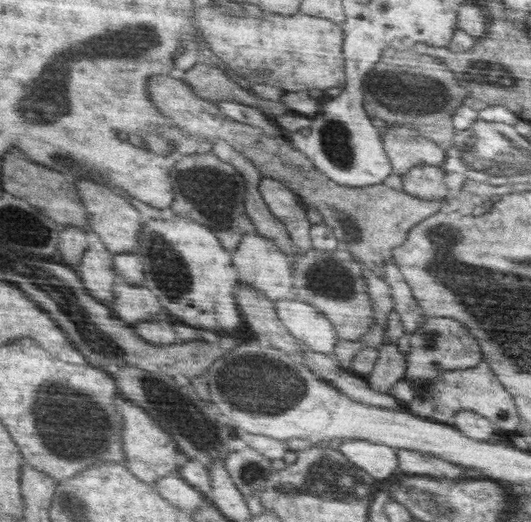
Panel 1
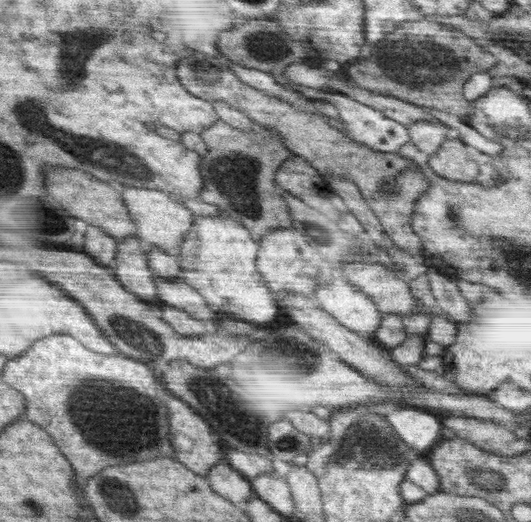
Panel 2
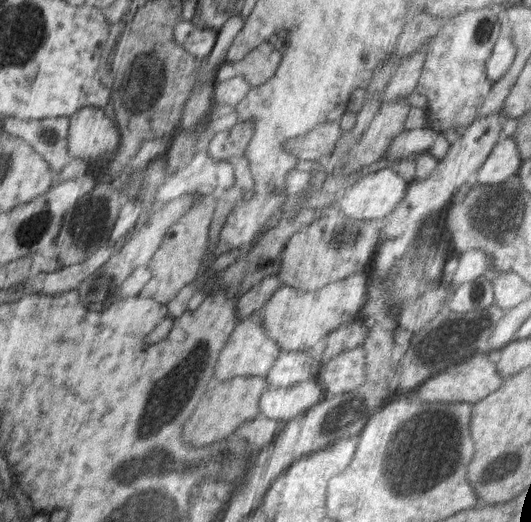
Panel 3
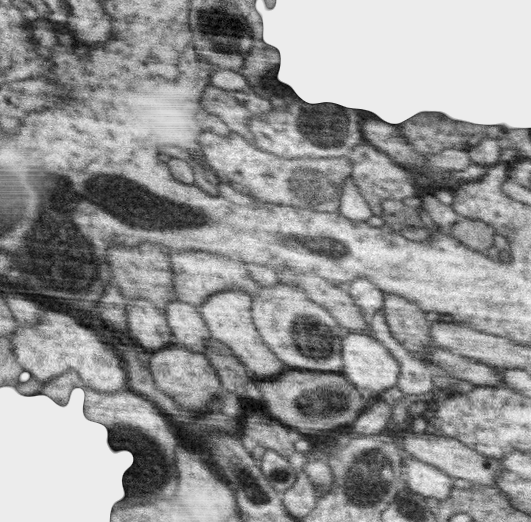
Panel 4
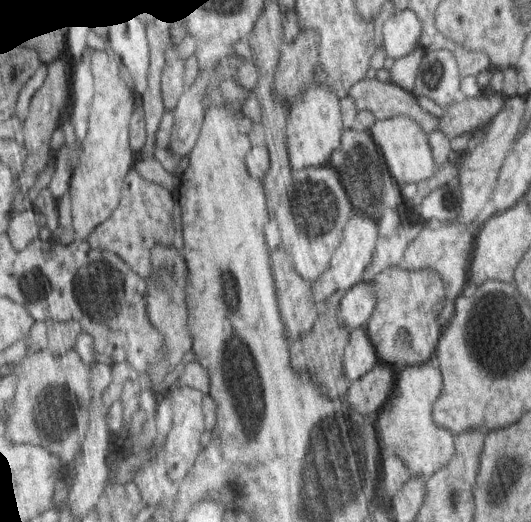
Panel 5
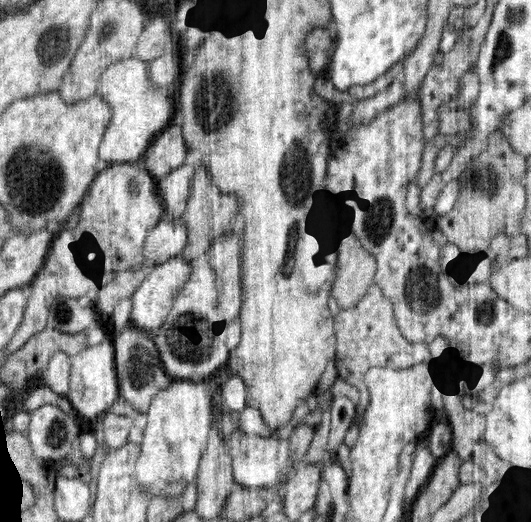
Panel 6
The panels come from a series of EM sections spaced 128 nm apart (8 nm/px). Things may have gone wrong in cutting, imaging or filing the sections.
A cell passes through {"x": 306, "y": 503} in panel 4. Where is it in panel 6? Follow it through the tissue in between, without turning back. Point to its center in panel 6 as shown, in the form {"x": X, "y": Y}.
{"x": 93, "y": 389}

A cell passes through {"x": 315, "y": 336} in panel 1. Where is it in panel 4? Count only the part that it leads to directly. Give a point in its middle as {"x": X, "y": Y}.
{"x": 369, "y": 365}

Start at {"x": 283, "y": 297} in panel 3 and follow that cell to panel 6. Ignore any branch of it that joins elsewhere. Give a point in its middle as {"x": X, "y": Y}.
{"x": 153, "y": 301}

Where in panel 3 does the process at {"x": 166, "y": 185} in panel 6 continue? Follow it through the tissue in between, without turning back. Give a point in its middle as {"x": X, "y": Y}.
{"x": 281, "y": 404}

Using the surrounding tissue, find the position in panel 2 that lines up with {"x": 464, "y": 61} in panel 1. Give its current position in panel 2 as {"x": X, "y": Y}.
{"x": 475, "y": 26}

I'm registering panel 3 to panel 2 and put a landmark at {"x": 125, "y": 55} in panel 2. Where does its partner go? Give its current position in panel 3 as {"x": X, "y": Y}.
{"x": 64, "y": 363}

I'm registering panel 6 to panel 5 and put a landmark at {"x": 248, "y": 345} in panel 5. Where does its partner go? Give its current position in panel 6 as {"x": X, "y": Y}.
{"x": 287, "y": 211}

